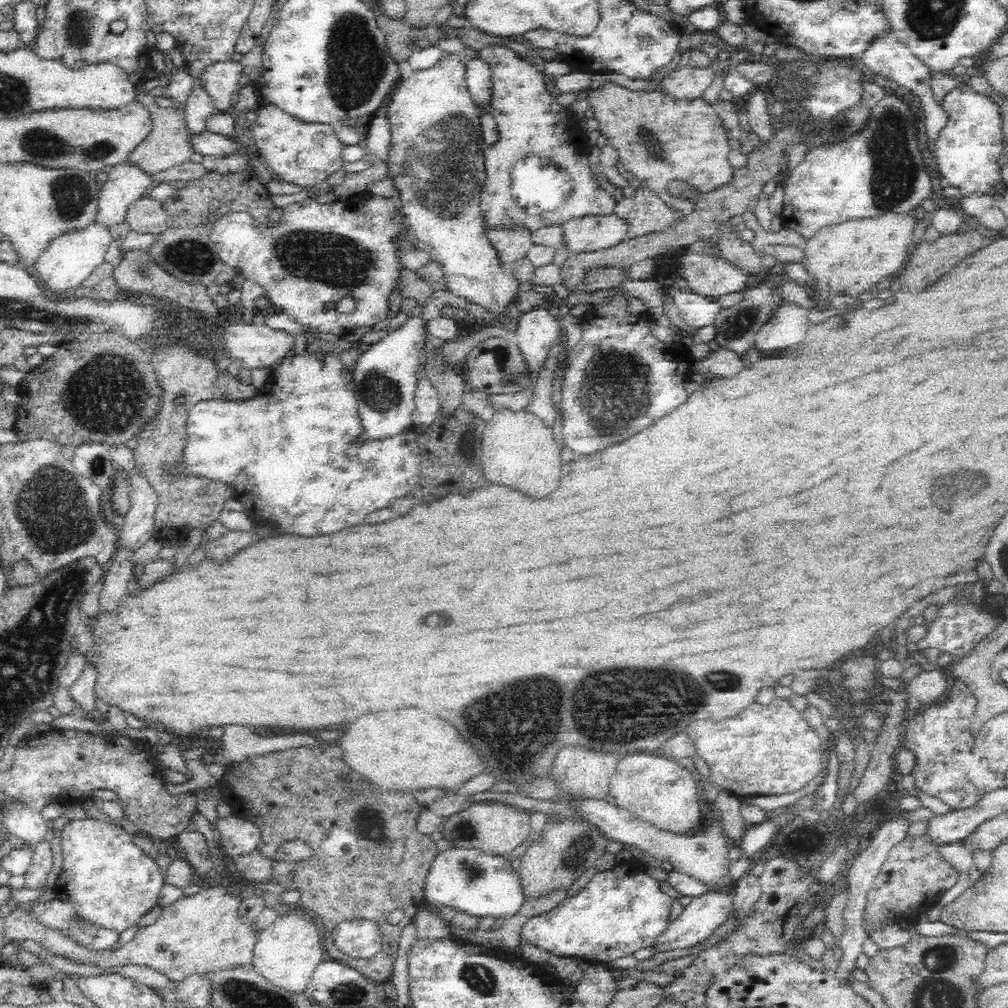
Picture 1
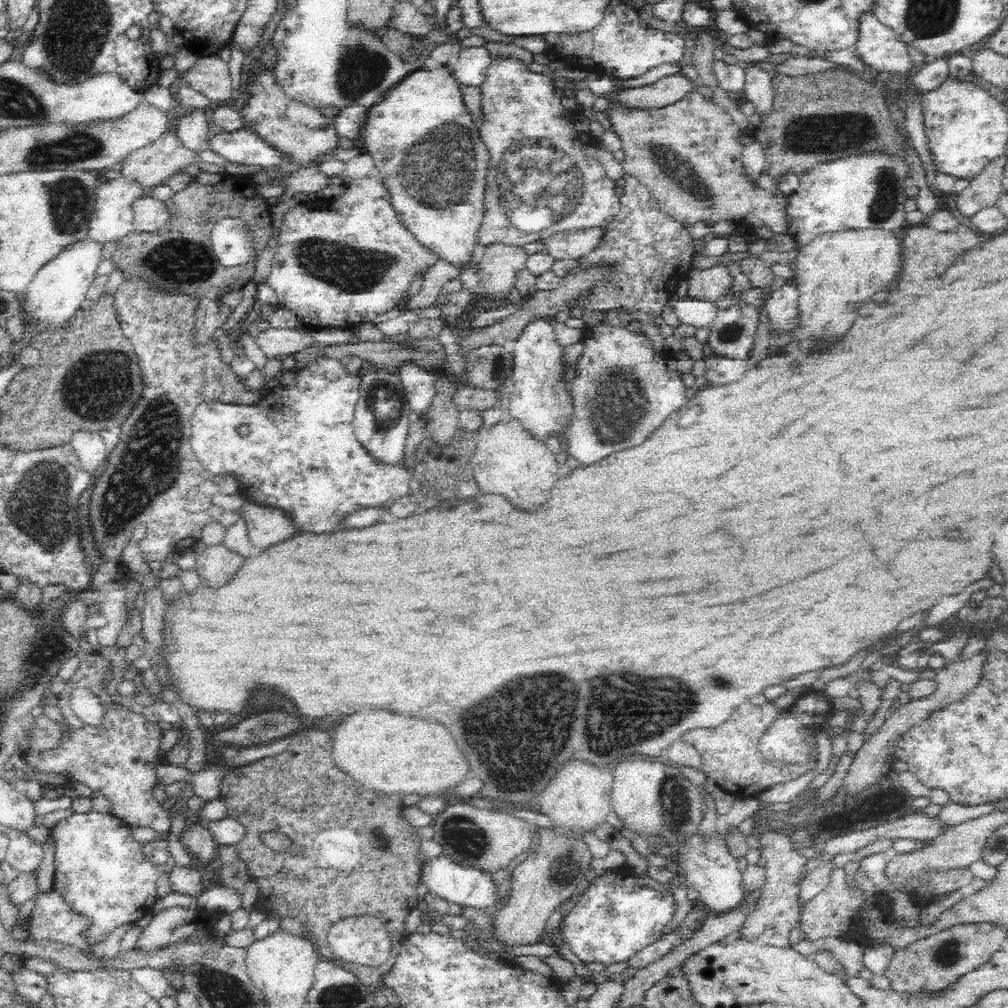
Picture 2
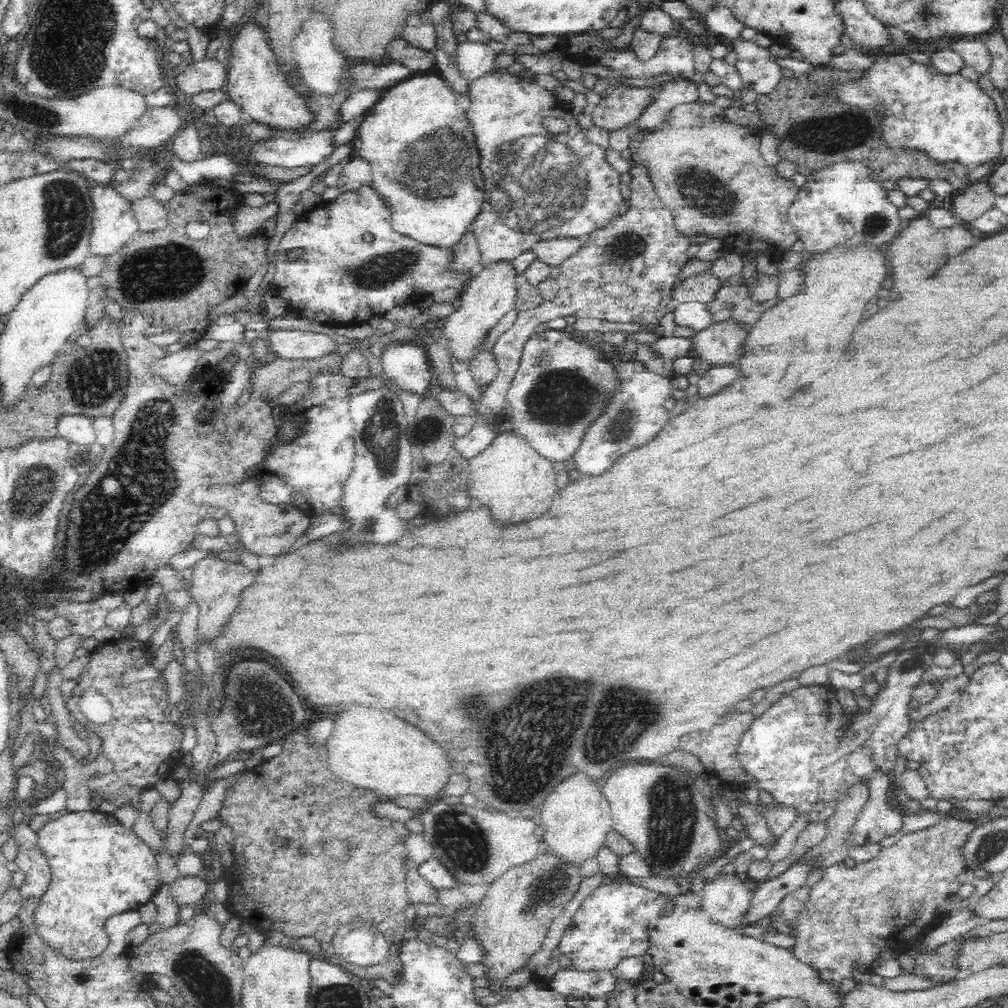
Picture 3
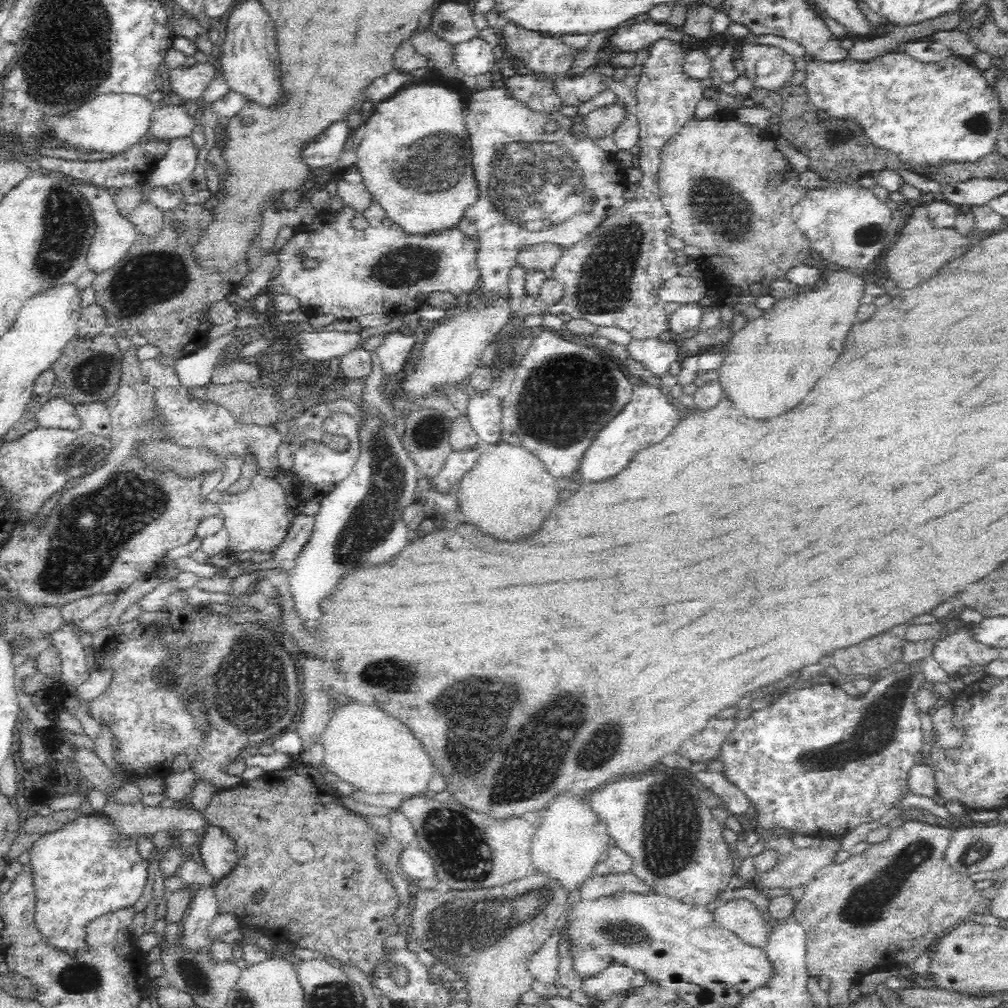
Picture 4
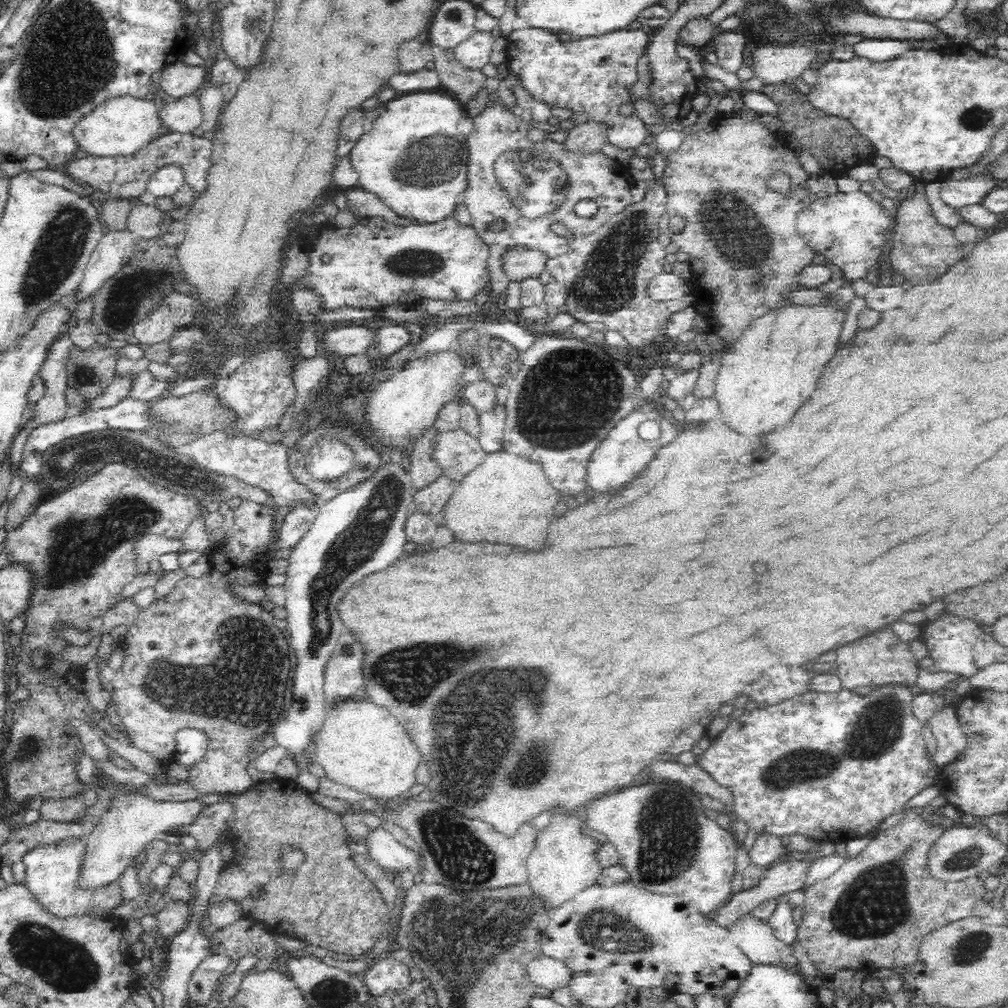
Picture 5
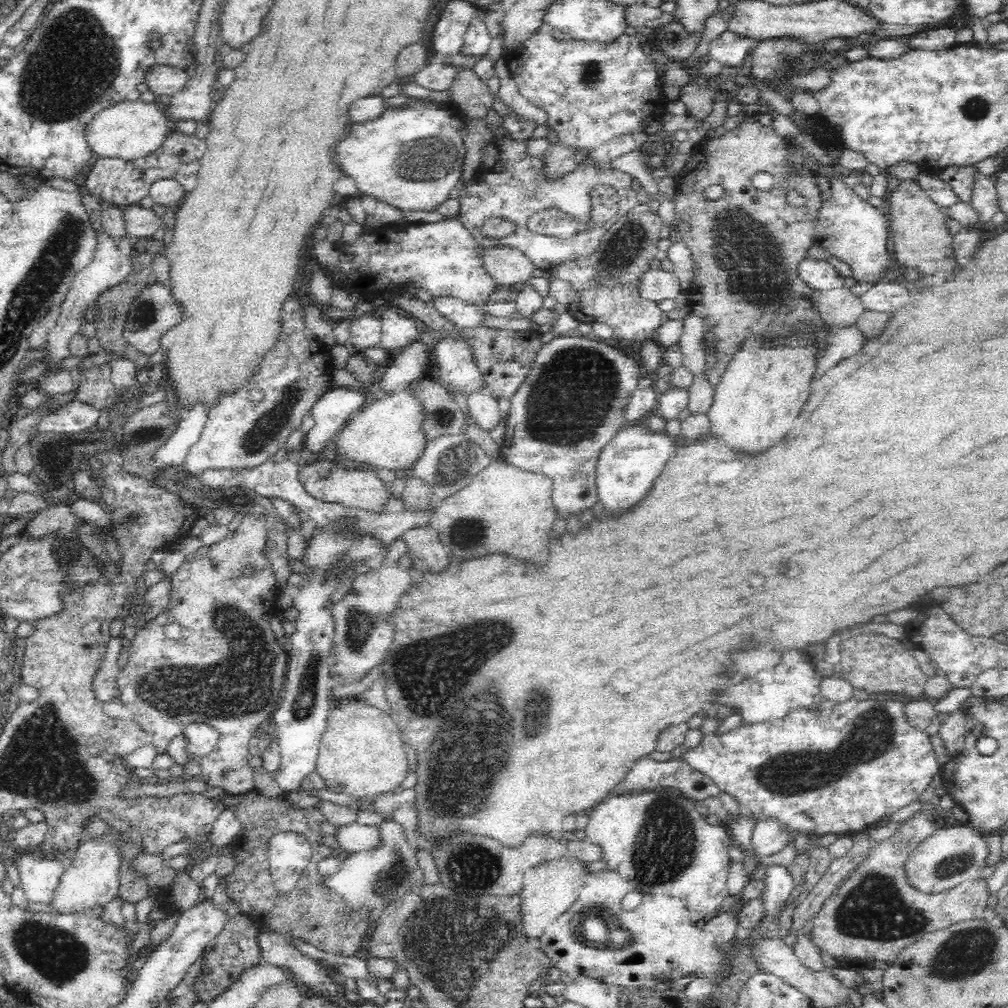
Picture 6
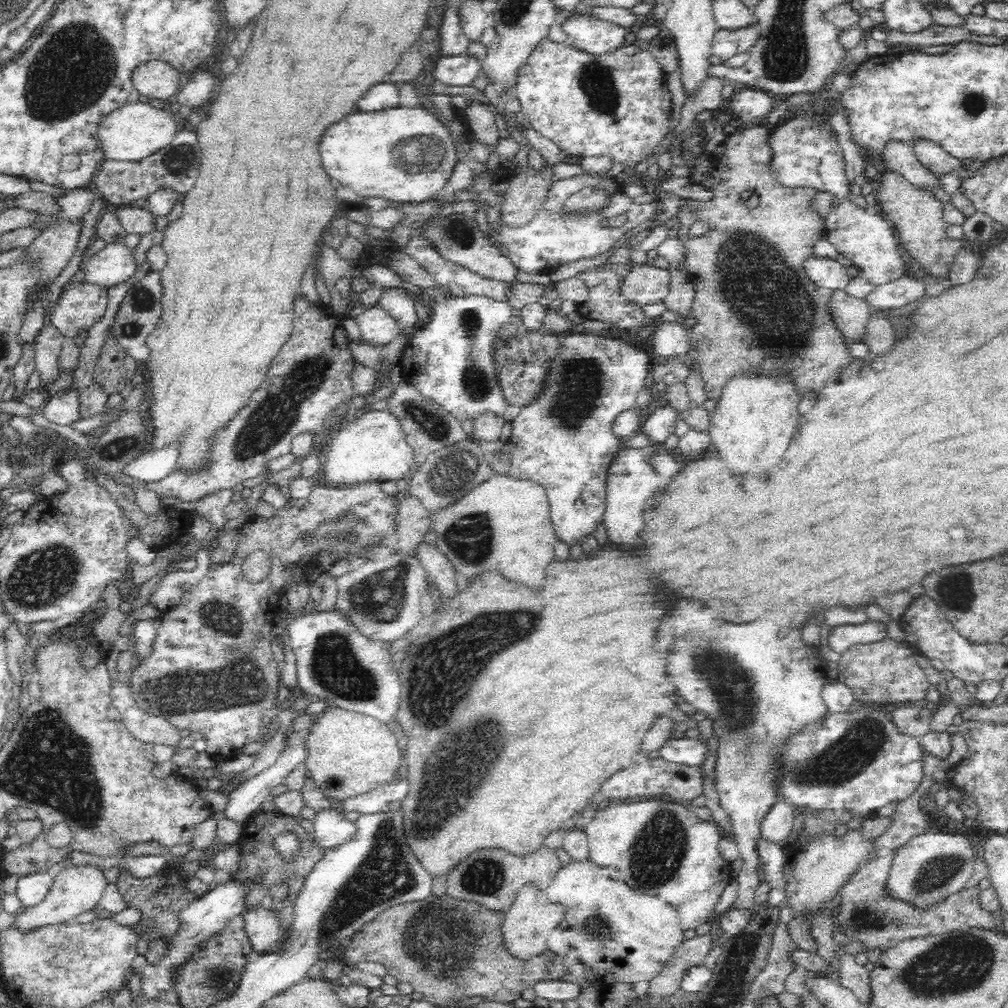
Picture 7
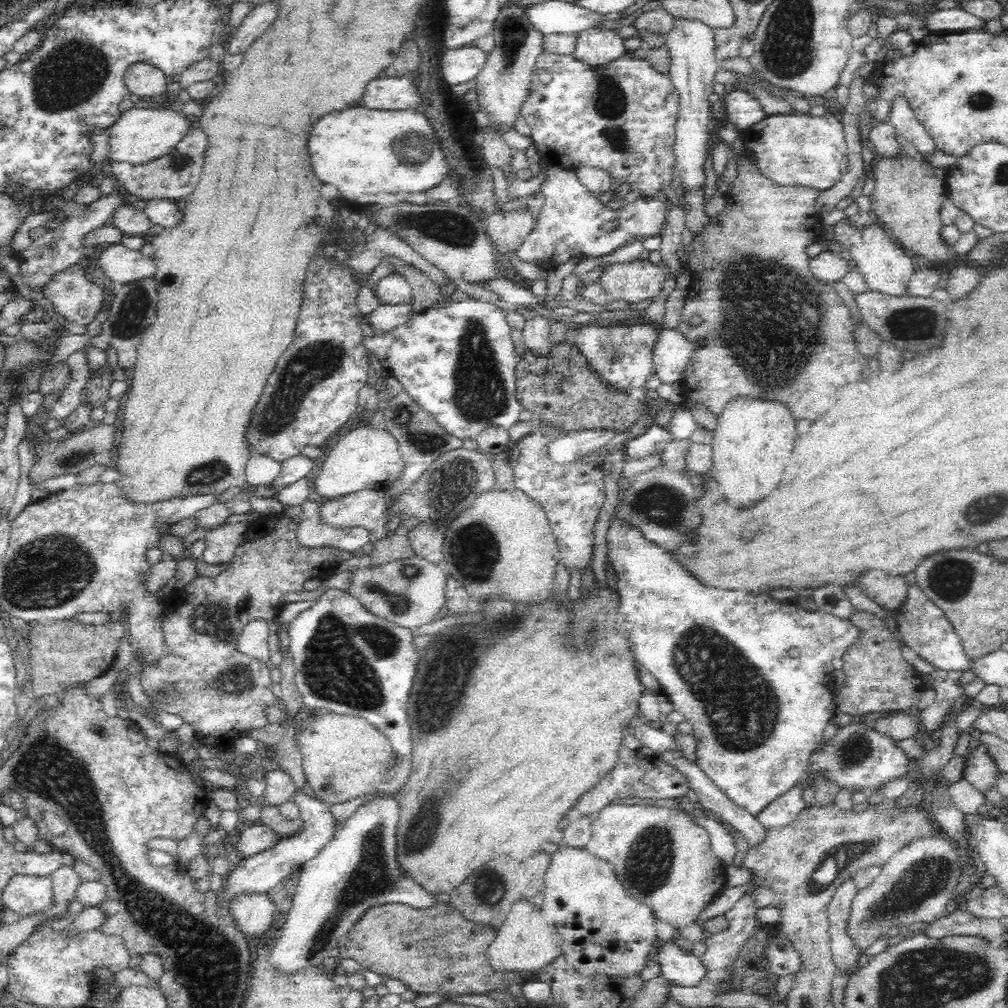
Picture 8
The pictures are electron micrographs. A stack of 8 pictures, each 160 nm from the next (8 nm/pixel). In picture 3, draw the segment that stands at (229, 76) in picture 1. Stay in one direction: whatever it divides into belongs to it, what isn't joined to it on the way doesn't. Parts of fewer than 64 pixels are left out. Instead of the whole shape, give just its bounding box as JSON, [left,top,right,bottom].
[175,58,228,101]

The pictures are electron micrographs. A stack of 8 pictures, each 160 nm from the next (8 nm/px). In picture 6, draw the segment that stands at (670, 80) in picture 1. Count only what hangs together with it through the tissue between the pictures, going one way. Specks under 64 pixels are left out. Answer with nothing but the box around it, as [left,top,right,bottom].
[544,142,592,178]

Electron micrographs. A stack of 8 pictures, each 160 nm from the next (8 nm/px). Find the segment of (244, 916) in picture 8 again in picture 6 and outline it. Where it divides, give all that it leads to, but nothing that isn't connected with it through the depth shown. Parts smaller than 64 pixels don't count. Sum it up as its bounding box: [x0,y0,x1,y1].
[259,930,342,1001]

